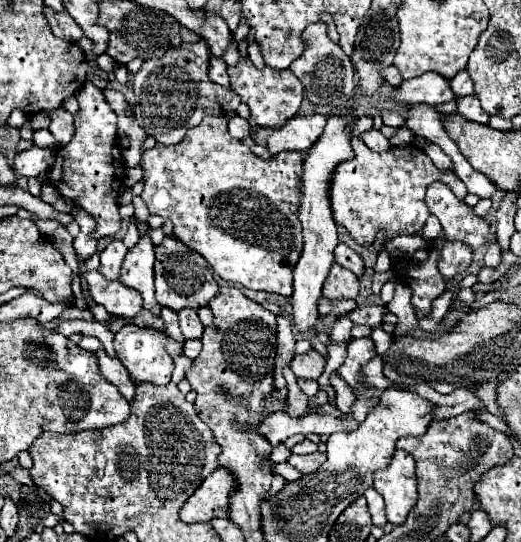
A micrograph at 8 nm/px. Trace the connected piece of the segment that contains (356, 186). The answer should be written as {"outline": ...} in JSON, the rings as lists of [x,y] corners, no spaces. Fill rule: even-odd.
{"outline":[[[354,137],[352,149],[356,157],[336,167],[330,201],[334,221],[342,225],[352,239],[360,241],[362,247],[370,247],[378,231],[384,231],[386,241],[402,233],[420,233],[428,217],[424,195],[430,183],[448,183],[458,199],[464,199],[468,193],[466,185],[454,173],[440,173],[432,159],[414,145],[376,153],[370,151],[358,137]]]}

